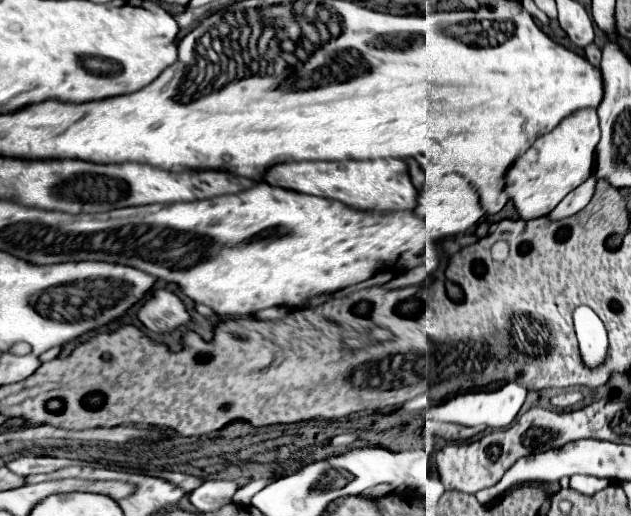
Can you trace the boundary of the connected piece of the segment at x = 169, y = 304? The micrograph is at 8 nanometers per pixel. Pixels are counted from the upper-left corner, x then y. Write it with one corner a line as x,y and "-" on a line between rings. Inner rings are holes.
156,289
150,299
140,307
138,319
154,333
168,333
182,323
190,321
184,303
168,289

